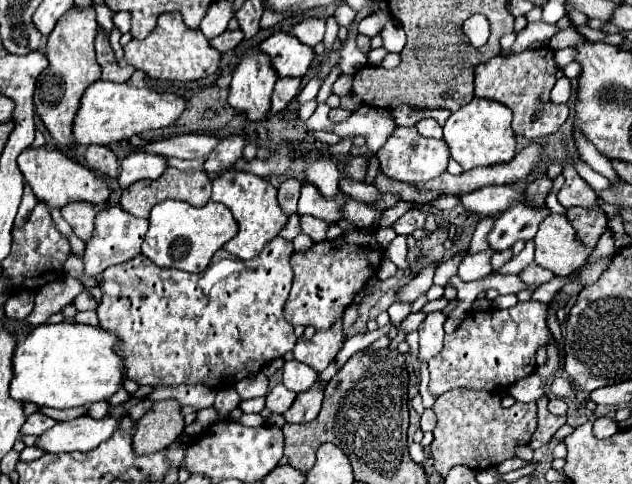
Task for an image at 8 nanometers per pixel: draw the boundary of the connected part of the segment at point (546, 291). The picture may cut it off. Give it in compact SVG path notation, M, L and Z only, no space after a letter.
M553 278L551 282L547 282L547 284L543 284L539 290L535 290L531 300L539 300L539 302L549 304L553 300L553 296L555 296L567 282L571 282L571 280L573 280L573 278Z

